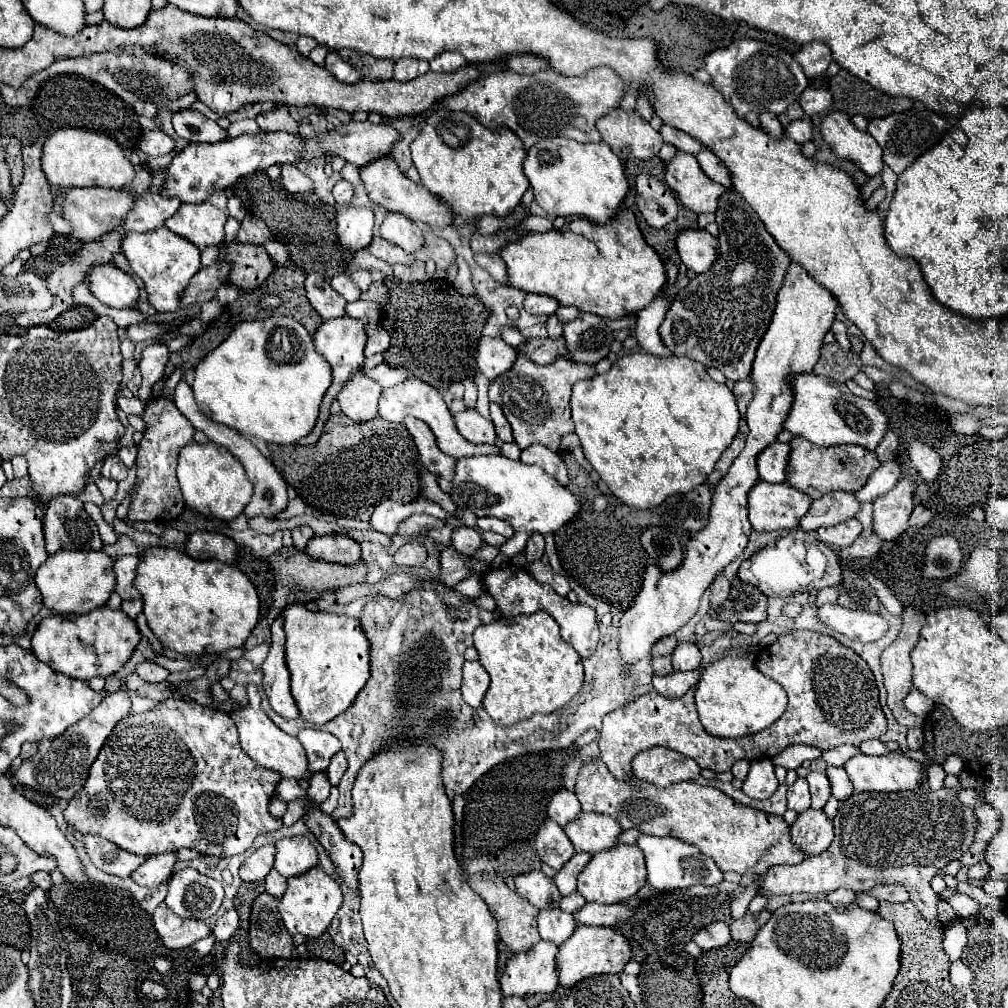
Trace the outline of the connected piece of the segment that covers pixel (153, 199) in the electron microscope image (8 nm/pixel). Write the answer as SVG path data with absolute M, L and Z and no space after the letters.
M162 169L154 171L150 189L142 197L136 199L134 209L128 213L126 221L122 223L124 235L128 235L130 231L152 231L152 229L158 229L180 207L178 199L164 199L164 197L158 195L158 187L162 185L162 177L164 177Z

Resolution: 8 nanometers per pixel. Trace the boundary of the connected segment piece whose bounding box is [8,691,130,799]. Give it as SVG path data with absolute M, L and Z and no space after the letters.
M124 691L106 695L102 699L102 703L90 715L86 715L82 721L78 721L78 725L72 725L70 729L66 729L60 737L54 737L52 741L42 739L38 745L38 753L34 757L22 761L22 765L16 771L10 771L8 777L14 779L16 783L32 787L36 791L46 791L48 795L54 795L54 797L72 799L84 787L88 769L94 763L102 743L106 741L110 731L116 727L116 723L128 715L128 709L130 709L130 699Z

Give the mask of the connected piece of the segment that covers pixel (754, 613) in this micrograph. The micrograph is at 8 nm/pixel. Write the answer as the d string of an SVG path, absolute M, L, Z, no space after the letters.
M740 581L736 587L732 587L724 607L718 613L714 613L712 609L708 613L728 623L760 623L766 621L766 605L768 597L764 593L758 593L754 585L746 585L744 581Z

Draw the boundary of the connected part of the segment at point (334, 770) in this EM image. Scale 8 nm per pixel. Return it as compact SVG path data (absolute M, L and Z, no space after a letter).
M338 751L338 753L332 757L332 761L330 761L328 769L326 769L328 781L336 787L336 785L338 785L338 781L342 779L344 771L346 771L346 757L344 757L344 751Z

